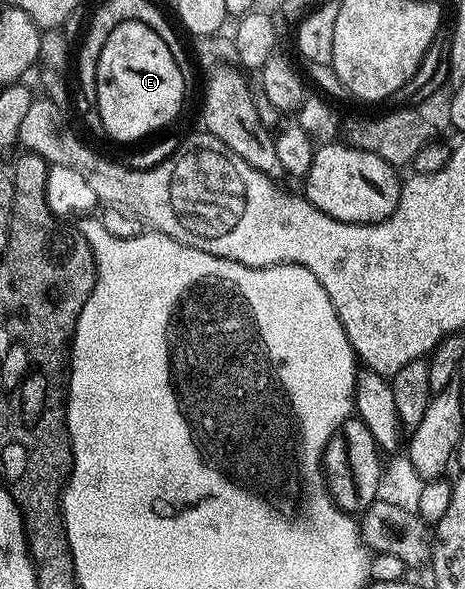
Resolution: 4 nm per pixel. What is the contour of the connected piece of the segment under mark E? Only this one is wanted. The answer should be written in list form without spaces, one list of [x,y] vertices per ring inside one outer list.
[[[129,19],[120,23],[107,37],[107,45],[99,53],[97,69],[97,115],[101,118],[101,127],[113,139],[121,143],[129,143],[132,139],[141,139],[160,127],[165,127],[181,111],[185,103],[185,83],[187,77],[175,63],[175,57],[163,38],[155,30],[143,25],[139,21]]]

